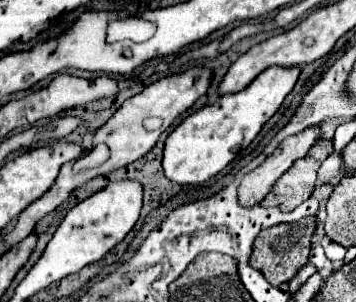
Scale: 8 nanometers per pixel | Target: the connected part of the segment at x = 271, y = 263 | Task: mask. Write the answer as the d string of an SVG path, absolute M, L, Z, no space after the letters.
M305 217L299 223L283 223L283 225L275 225L271 229L261 231L255 239L255 245L253 245L251 267L259 269L271 285L287 283L299 271L299 267L303 267L309 261L311 237L313 237L315 227L317 227L317 219Z

